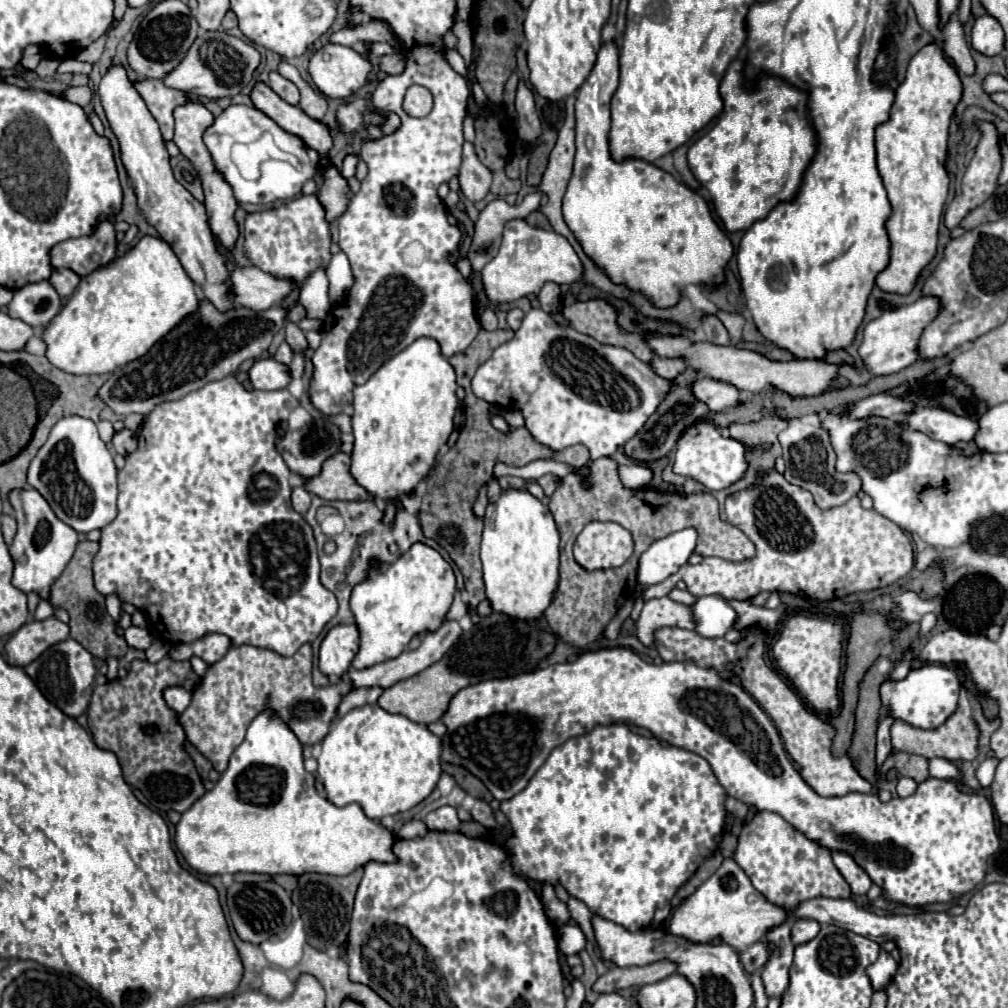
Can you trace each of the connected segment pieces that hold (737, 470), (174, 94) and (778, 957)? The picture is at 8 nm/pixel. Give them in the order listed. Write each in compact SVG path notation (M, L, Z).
M703 418L681 432L675 448L673 472L679 476L689 476L691 480L703 484L709 492L719 492L745 476L749 468L747 452L755 452L759 448L767 448L767 446L747 446L741 440L727 438L719 432L719 428L713 422Z
M161 80L135 82L135 88L143 96L153 118L157 120L161 134L163 134L163 140L171 140L173 138L173 116L171 116L171 112L175 110L175 106L187 102L185 94L181 94L179 90L167 88Z
M781 924L779 928L771 928L767 938L775 944L769 962L765 964L761 978L765 984L767 996L783 996L789 986L789 968L793 964L795 944L791 942L791 924Z

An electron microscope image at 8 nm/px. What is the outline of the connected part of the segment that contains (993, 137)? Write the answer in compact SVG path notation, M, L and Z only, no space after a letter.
M977 120L975 122L977 128L981 130L981 138L979 138L979 144L975 146L975 156L973 160L969 162L965 174L963 174L963 180L961 180L961 194L953 198L953 202L947 206L947 212L945 212L945 222L951 224L951 226L959 226L961 218L973 210L975 206L979 206L981 202L987 200L987 196L993 194L995 190L995 184L997 184L997 176L1001 172L1001 152L999 152L999 138L997 138L997 128L993 122L985 122L985 120Z

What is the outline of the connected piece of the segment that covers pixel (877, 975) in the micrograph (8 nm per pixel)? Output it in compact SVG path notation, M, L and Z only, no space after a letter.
M883 948L879 950L879 958L875 960L875 964L871 964L867 968L867 974L869 974L871 984L873 984L875 990L885 988L891 982L891 978L895 976L895 972L897 972L897 962Z

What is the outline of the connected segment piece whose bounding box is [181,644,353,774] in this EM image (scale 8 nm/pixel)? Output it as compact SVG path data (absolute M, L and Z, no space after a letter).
M247 644L231 648L225 658L209 666L201 684L193 690L189 708L181 714L187 740L221 774L227 768L231 752L243 742L247 724L255 718L255 712L259 712L263 704L271 704L271 708L275 708L275 712L291 724L291 730L299 736L303 746L323 740L337 716L341 698L353 690L353 682L349 676L343 676L341 684L315 688L311 682L311 664L311 644L303 644L291 658Z

